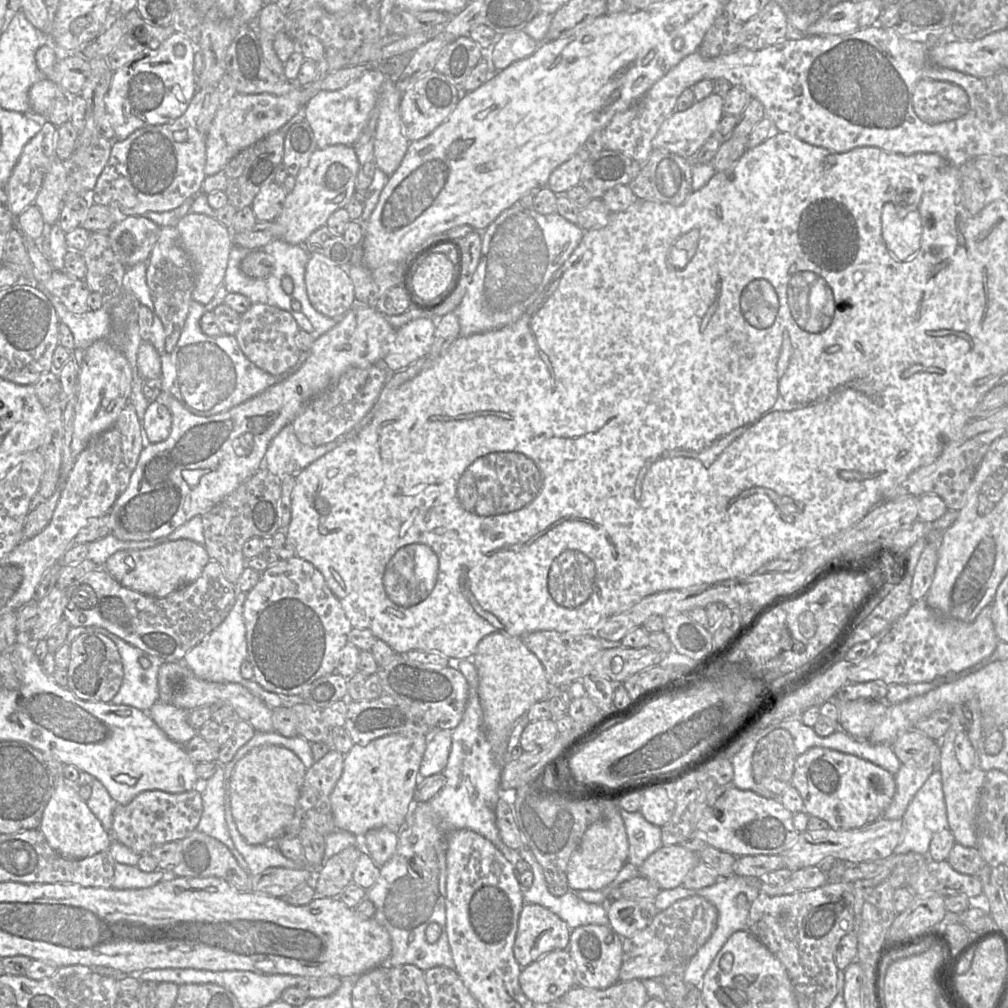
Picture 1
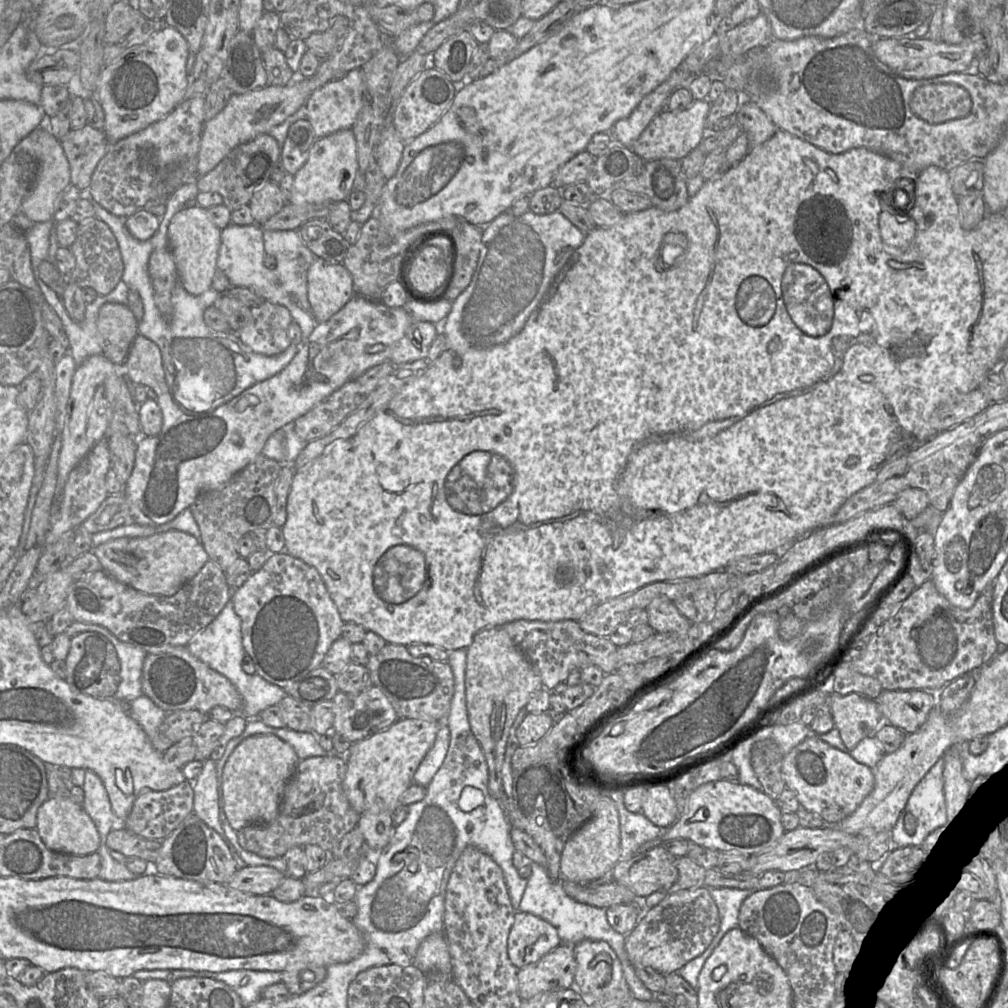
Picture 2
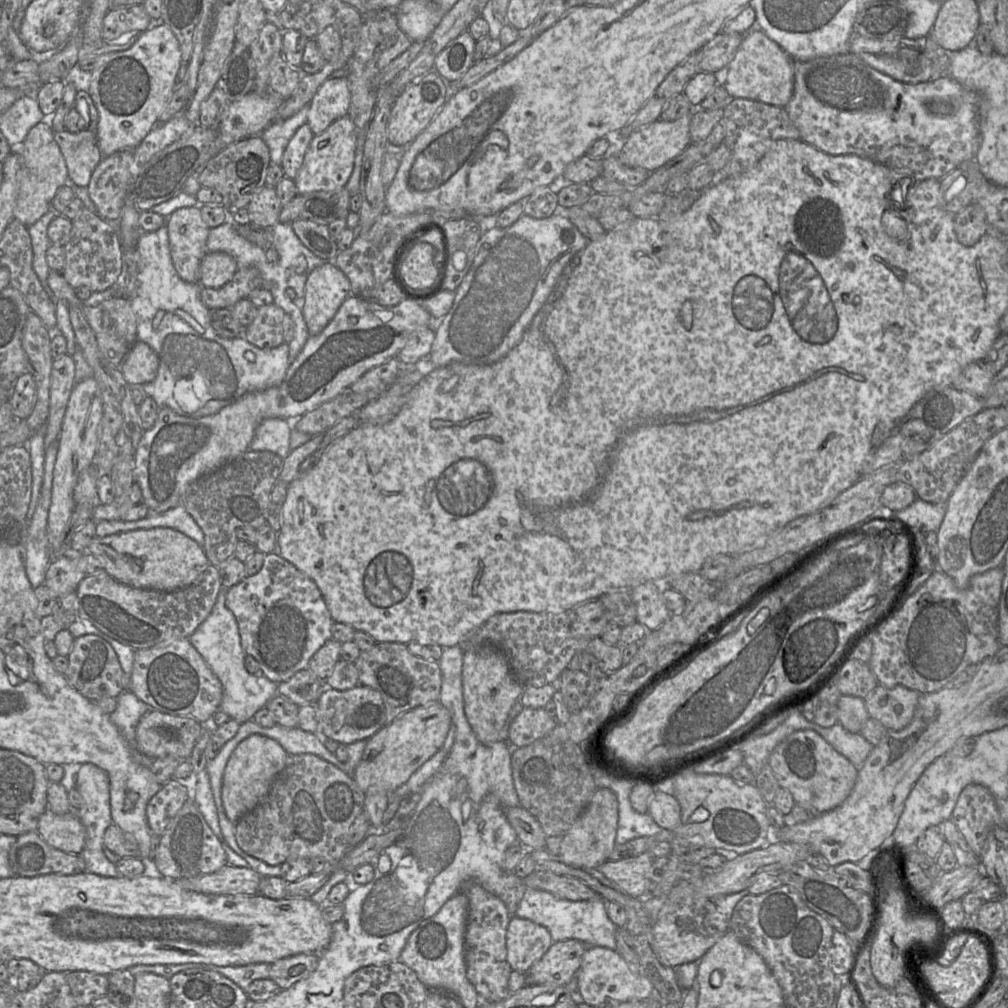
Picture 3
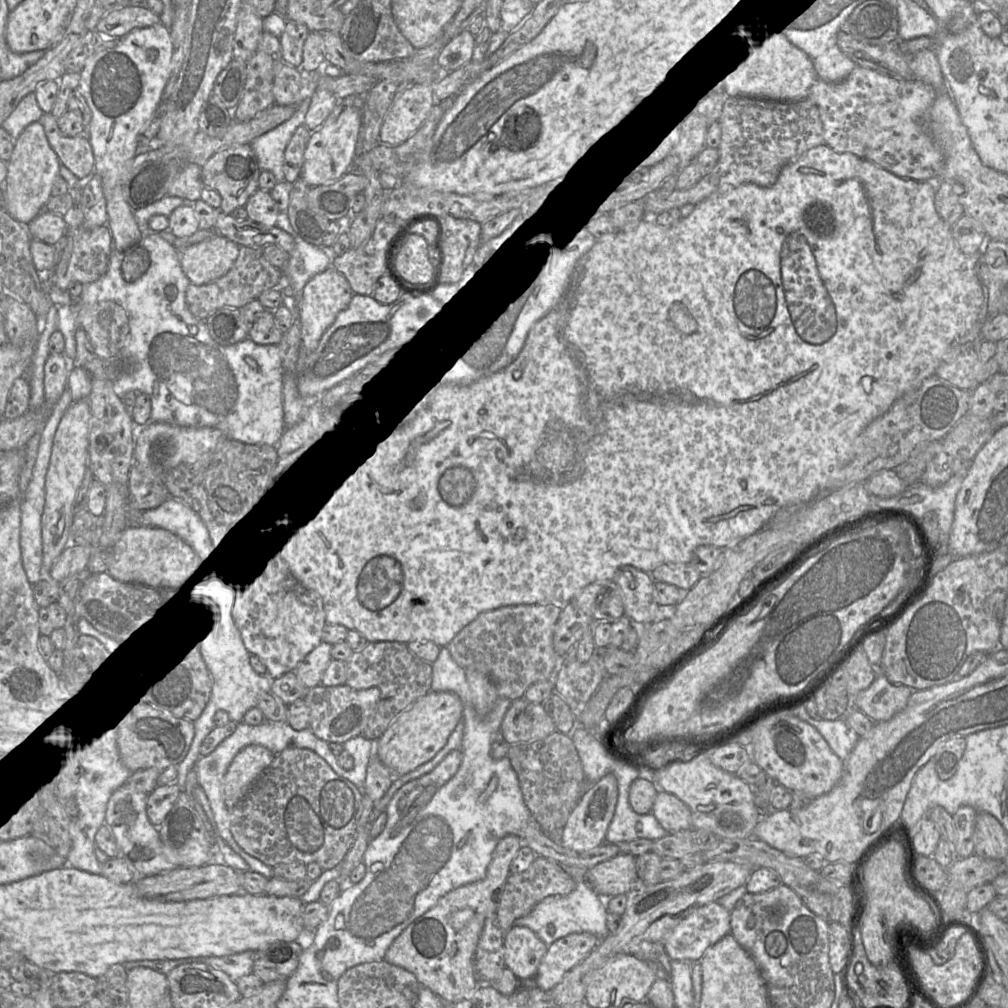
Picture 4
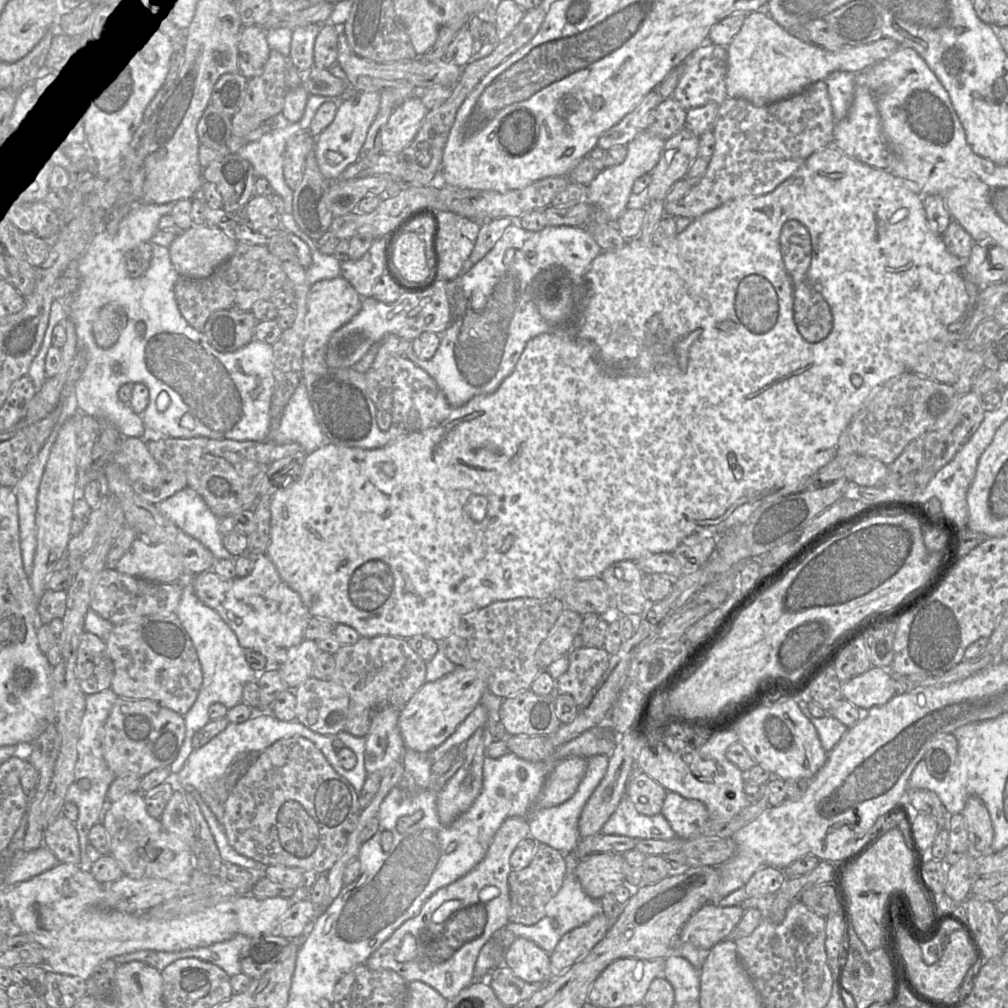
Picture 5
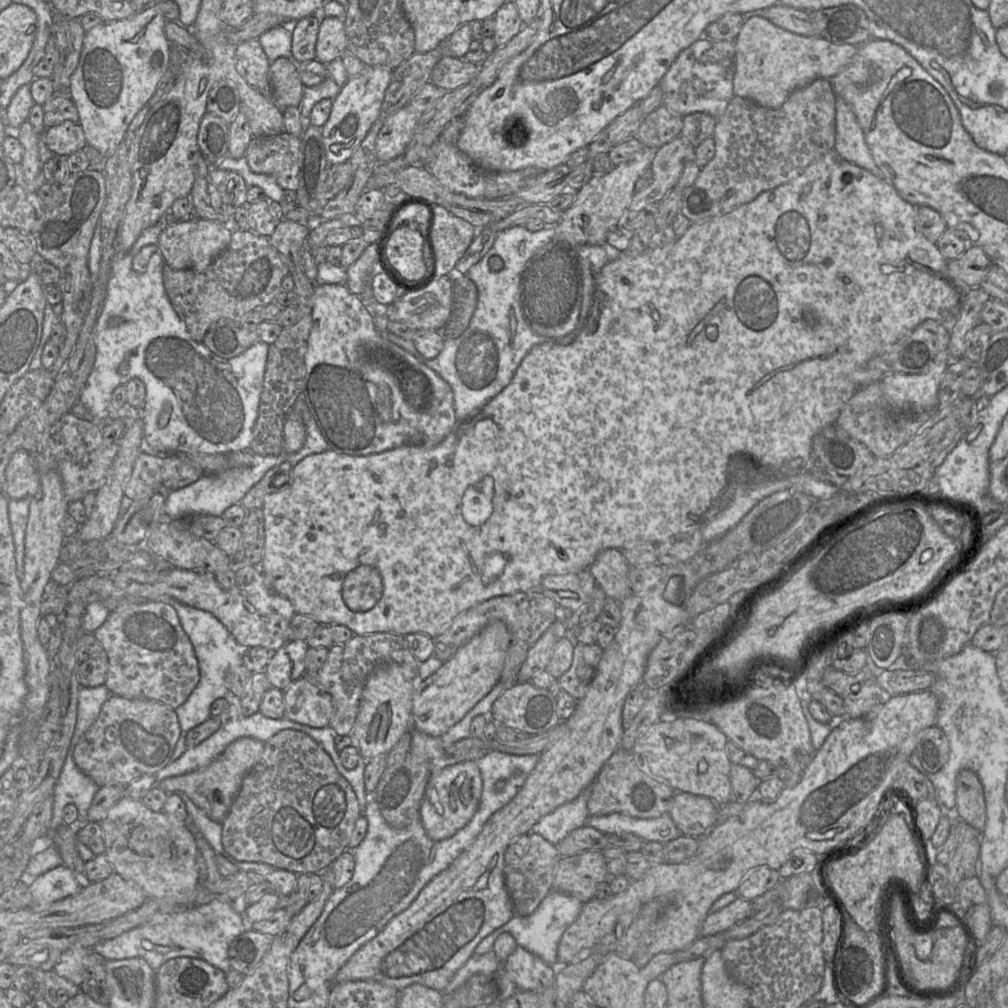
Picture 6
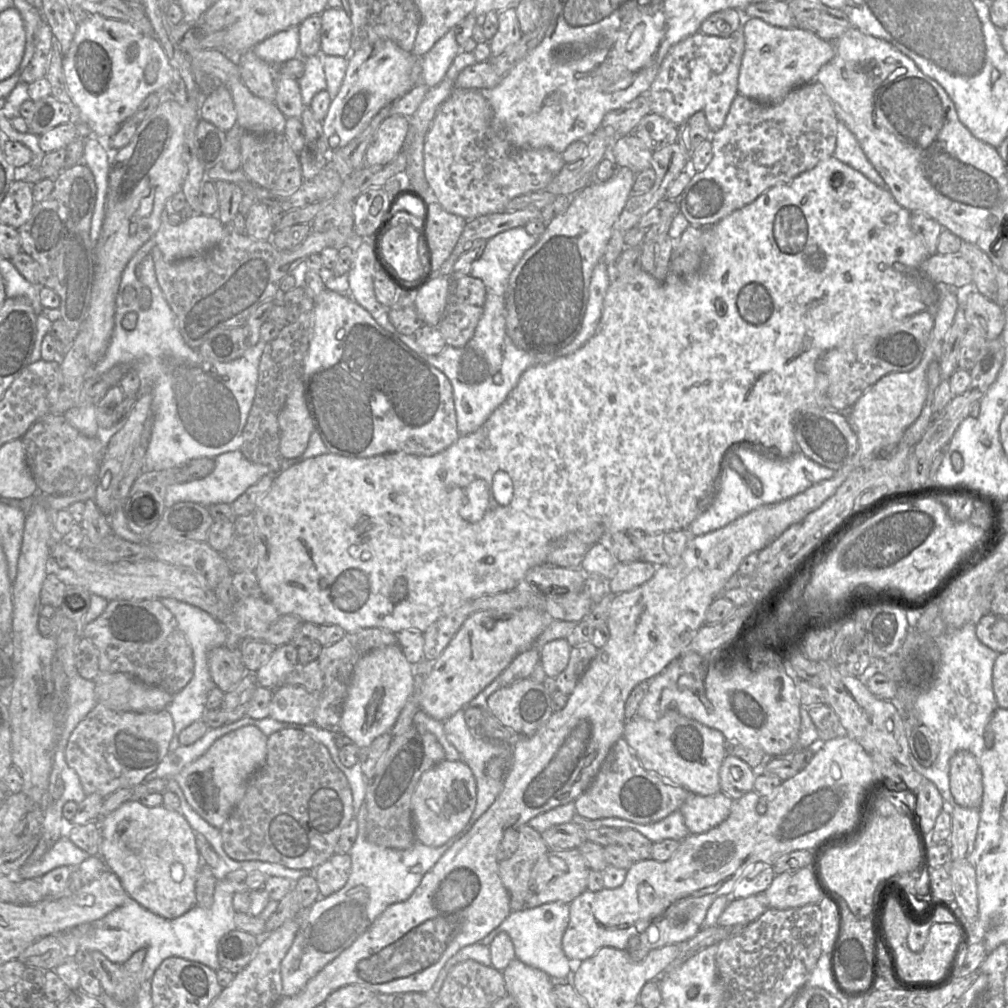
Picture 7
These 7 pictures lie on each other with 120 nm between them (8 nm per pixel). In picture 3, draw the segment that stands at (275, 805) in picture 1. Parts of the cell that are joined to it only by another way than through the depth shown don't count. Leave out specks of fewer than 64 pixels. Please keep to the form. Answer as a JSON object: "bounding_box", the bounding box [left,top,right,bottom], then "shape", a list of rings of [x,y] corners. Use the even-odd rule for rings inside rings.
{"bounding_box":[222,734,288,823],"shape":[[[253,734],[242,740],[232,752],[224,771],[222,803],[228,819],[236,823],[268,795],[276,776],[283,770],[288,754],[275,740]]]}

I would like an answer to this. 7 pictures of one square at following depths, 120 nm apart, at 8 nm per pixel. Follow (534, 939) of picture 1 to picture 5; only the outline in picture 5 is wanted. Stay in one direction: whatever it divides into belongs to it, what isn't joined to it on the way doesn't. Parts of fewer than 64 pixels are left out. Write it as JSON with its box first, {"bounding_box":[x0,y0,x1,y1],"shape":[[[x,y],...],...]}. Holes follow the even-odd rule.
{"bounding_box":[504,938,550,984],"shape":[[[516,938],[507,948],[504,965],[527,983],[545,984],[550,977],[550,955],[525,938]]]}

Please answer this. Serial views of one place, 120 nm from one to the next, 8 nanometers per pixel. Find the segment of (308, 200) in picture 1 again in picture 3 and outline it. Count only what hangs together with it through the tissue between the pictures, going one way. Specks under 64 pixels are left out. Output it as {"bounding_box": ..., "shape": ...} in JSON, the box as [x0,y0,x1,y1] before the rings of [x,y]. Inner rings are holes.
{"bounding_box":[294,115,357,194],"shape":[[[349,115],[334,121],[325,131],[314,135],[294,183],[298,194],[339,190],[348,182],[356,155],[357,129]]]}

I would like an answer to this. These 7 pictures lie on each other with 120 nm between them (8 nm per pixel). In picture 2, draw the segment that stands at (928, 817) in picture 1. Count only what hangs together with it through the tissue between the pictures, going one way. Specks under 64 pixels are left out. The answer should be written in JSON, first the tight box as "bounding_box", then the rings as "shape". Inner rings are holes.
{"bounding_box":[890,758,947,852],"shape":[[[940,758],[927,772],[910,795],[908,802],[900,814],[896,825],[891,830],[890,852],[907,846],[920,847],[925,838],[934,830],[947,823],[947,809],[944,795],[944,759]]]}

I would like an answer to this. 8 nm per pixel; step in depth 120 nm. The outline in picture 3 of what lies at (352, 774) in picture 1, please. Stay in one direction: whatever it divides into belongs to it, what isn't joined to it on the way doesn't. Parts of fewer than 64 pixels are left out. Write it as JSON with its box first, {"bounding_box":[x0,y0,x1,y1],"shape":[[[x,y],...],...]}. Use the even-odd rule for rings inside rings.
{"bounding_box":[353,701,451,793],"shape":[[[440,701],[404,712],[366,740],[353,780],[364,793],[370,787],[393,792],[443,746],[451,725],[451,715]]]}

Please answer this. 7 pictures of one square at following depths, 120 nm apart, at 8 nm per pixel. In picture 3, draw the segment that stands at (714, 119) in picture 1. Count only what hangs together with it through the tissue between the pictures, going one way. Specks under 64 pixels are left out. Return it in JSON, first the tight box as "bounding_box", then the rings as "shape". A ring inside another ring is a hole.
{"bounding_box":[616,114,691,172],"shape":[[[691,114],[673,121],[657,119],[633,131],[616,156],[626,166],[644,168],[653,172],[682,153],[691,143],[690,122]]]}

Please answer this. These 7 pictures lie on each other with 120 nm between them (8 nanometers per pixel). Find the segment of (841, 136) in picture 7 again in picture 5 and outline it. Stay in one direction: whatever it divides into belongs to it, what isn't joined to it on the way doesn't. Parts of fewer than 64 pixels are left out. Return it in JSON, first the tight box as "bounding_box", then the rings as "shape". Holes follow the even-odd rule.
{"bounding_box":[825,72,855,120],"shape":[[[834,72],[825,80],[831,100],[834,120],[843,120],[853,102],[855,90],[855,74],[850,72]]]}

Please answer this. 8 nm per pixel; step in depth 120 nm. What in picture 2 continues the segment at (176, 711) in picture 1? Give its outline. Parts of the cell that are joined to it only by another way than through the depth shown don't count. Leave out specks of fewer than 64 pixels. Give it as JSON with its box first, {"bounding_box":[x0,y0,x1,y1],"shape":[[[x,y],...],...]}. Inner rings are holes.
{"bounding_box":[128,695,174,753],"shape":[[[142,695],[130,702],[128,714],[141,726],[157,751],[164,753],[174,744],[160,732],[167,712],[149,697]]]}

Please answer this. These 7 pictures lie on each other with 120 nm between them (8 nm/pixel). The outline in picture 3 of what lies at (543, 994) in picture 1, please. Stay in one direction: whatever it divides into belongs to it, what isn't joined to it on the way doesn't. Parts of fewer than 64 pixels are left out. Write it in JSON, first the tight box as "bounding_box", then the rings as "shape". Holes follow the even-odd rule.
{"bounding_box":[508,939,587,993],"shape":[[[575,939],[553,943],[527,973],[512,970],[508,988],[515,993],[528,985],[565,986],[576,977],[587,946]]]}

